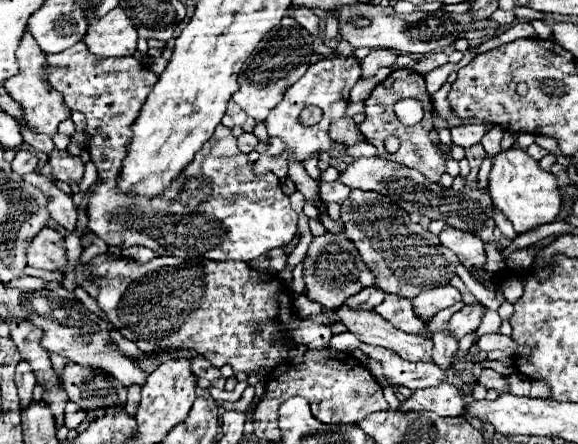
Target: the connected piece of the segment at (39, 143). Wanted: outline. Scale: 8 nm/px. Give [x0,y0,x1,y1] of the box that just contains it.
[21,124,55,154]

